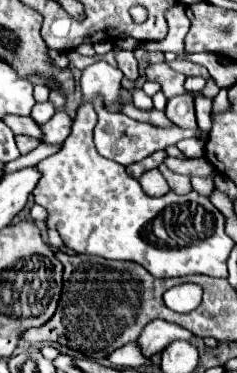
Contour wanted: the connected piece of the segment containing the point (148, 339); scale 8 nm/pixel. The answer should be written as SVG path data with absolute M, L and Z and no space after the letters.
M151 320L143 334L139 336L139 346L143 348L145 356L153 356L161 352L165 346L169 346L175 340L191 340L195 334L191 334L187 328L177 326L175 322L167 320Z

